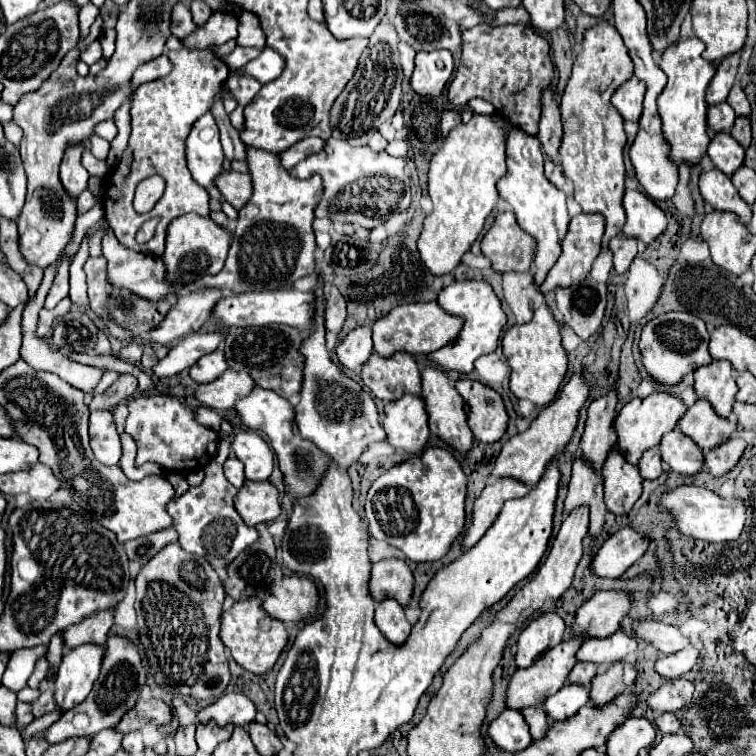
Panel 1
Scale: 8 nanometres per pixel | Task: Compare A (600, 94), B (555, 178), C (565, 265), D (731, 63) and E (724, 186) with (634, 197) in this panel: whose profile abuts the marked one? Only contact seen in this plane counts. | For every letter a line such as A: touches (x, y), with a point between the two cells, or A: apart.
A: touches (624, 211)
B: apart
C: apart
D: apart
E: apart

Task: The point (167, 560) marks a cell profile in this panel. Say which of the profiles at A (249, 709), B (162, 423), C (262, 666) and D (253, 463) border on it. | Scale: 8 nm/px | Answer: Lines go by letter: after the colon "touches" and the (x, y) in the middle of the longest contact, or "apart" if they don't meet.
A: touches (217, 699)
B: apart
C: touches (220, 636)
D: apart

